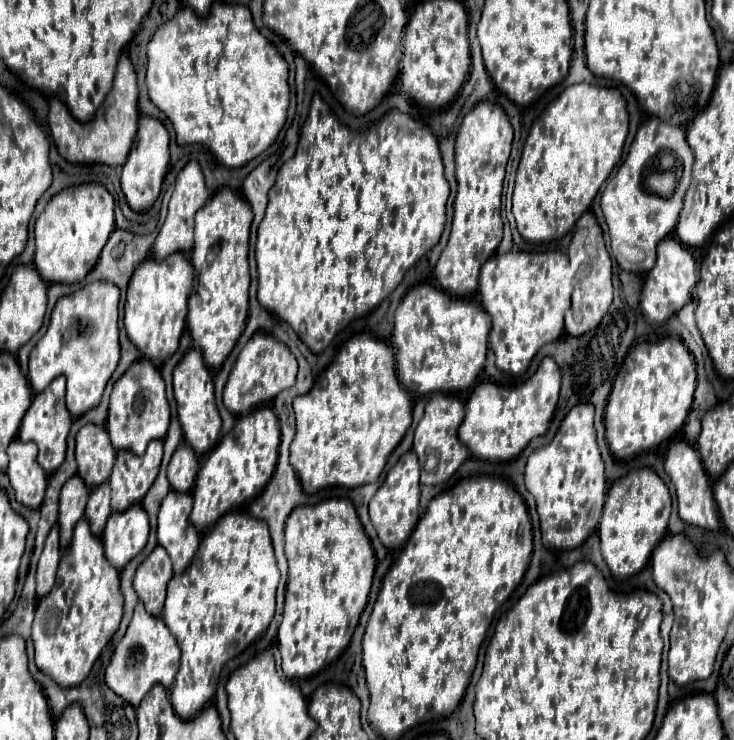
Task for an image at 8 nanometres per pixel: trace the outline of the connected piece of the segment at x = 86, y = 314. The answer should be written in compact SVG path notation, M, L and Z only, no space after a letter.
M94 281L72 295L58 299L52 309L52 321L46 335L30 353L30 387L34 393L44 391L54 377L66 377L66 405L70 415L80 417L98 407L108 379L120 361L118 343L118 301L120 289L110 281Z

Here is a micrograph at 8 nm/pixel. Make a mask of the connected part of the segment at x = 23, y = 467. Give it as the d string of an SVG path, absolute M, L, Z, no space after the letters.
M14 439L8 445L8 459L10 463L6 473L16 491L16 501L30 509L38 509L44 499L48 477L44 469L36 465L36 447Z

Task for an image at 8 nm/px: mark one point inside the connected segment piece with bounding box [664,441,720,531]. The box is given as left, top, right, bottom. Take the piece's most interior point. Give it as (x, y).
(696, 504)

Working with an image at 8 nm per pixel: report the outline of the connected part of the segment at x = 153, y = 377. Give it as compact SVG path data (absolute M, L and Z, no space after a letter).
M148 359L136 361L116 383L110 395L110 413L106 421L106 431L112 439L114 449L132 451L142 455L150 441L164 439L170 425L170 405L164 393L164 379L158 369Z

